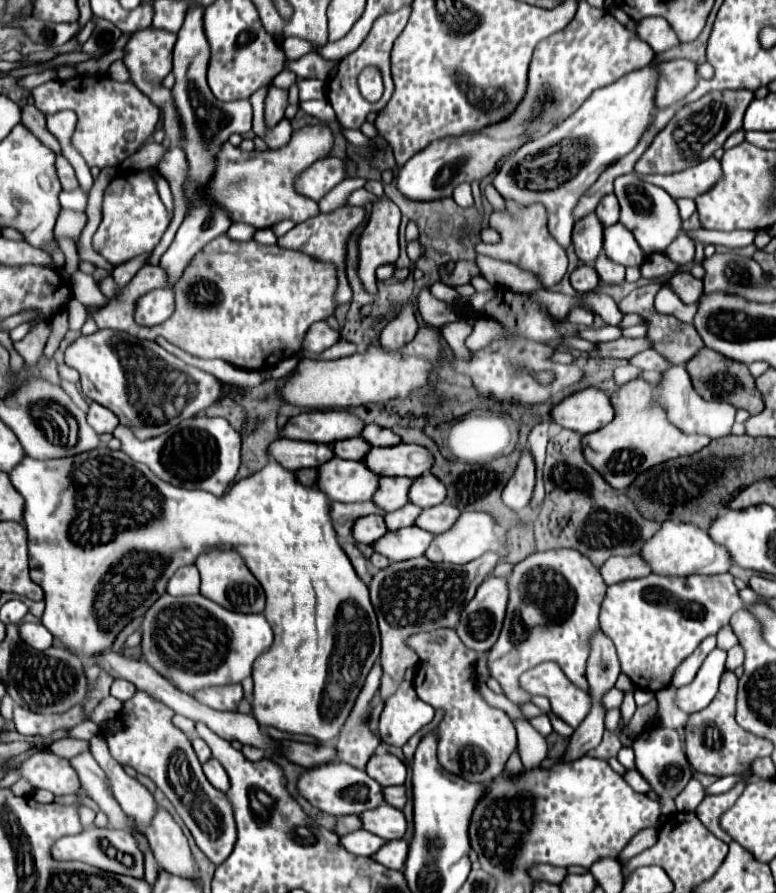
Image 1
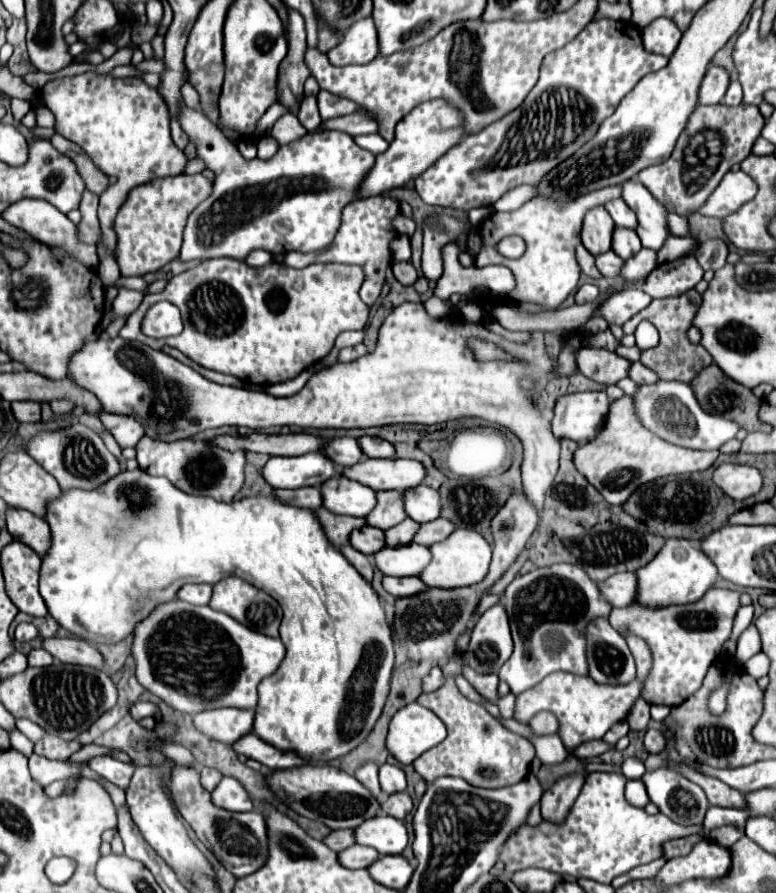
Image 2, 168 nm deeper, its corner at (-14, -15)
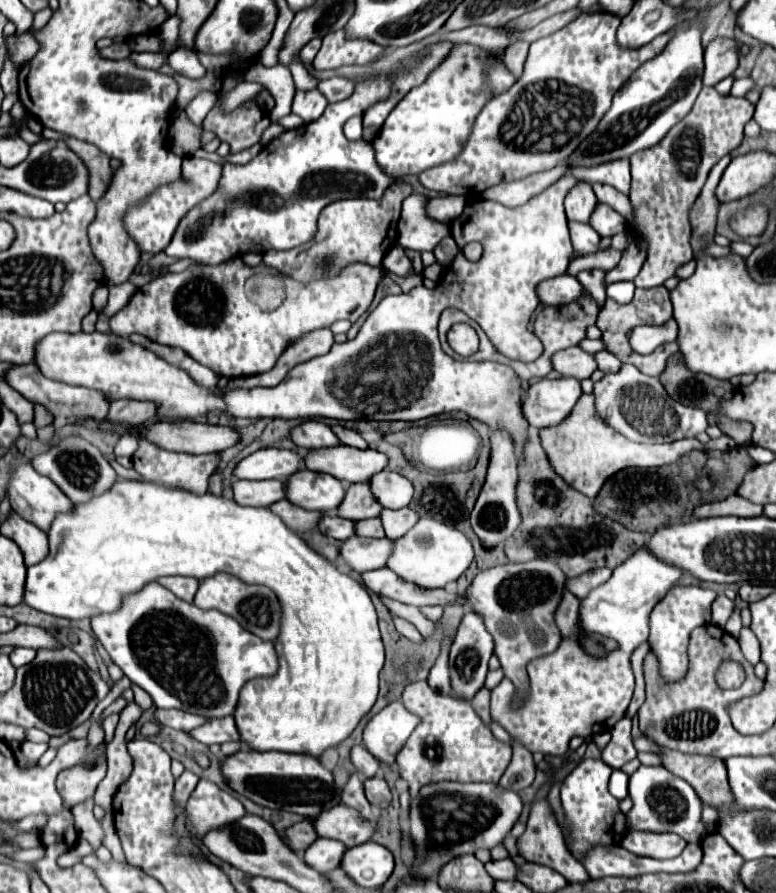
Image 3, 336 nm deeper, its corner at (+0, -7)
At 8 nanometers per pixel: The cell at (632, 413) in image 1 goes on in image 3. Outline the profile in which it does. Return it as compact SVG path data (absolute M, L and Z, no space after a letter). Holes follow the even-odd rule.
M583 394L573 408L573 412L559 424L541 430L543 448L549 456L551 466L559 476L563 476L573 488L583 492L589 498L595 498L605 480L613 474L617 474L623 468L651 468L651 466L665 466L677 462L683 454L691 450L703 450L705 444L701 444L697 438L685 438L669 444L641 444L633 442L625 436L621 436L617 430L609 428L601 416L597 416L595 410L595 396Z

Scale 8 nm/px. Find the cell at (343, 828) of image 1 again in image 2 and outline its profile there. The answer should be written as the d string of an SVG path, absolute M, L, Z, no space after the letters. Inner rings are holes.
M333 830L329 836L323 838L323 844L325 844L327 848L331 848L333 852L341 852L343 848L355 844L353 830Z

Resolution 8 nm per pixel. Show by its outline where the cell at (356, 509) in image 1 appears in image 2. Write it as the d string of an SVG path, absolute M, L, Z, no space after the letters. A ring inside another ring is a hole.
M317 508L313 510L315 518L319 520L319 524L323 526L323 532L327 536L327 540L339 548L343 544L349 542L349 534L355 530L355 528L361 528L365 526L365 520L363 518L351 518L351 516L339 516L339 514L333 514L325 508Z

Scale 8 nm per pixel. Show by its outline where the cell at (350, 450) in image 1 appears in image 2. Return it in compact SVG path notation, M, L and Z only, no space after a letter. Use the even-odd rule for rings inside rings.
M343 436L343 438L333 438L323 444L323 454L335 464L335 466L353 466L359 462L363 456L359 444L355 438Z

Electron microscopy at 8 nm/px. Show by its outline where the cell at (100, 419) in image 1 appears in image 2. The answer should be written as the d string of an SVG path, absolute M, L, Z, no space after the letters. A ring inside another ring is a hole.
M103 412L101 416L103 426L113 434L113 438L117 440L117 444L121 448L127 446L137 446L137 442L143 438L145 430L143 424L133 418L133 416L123 416L123 414L111 414L111 412Z

